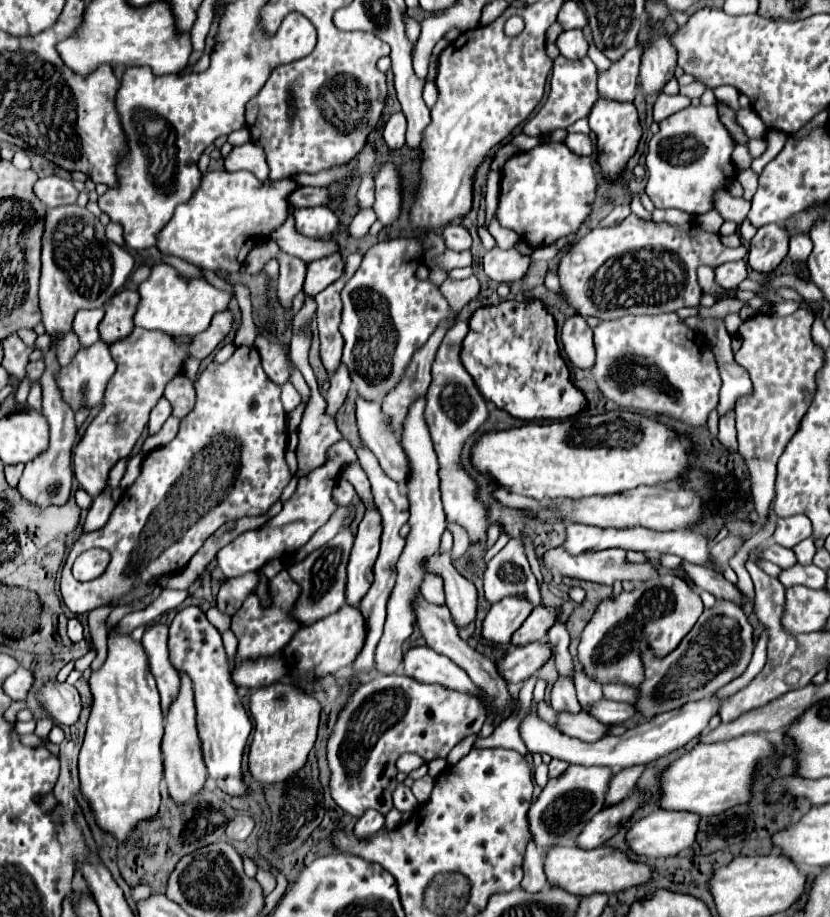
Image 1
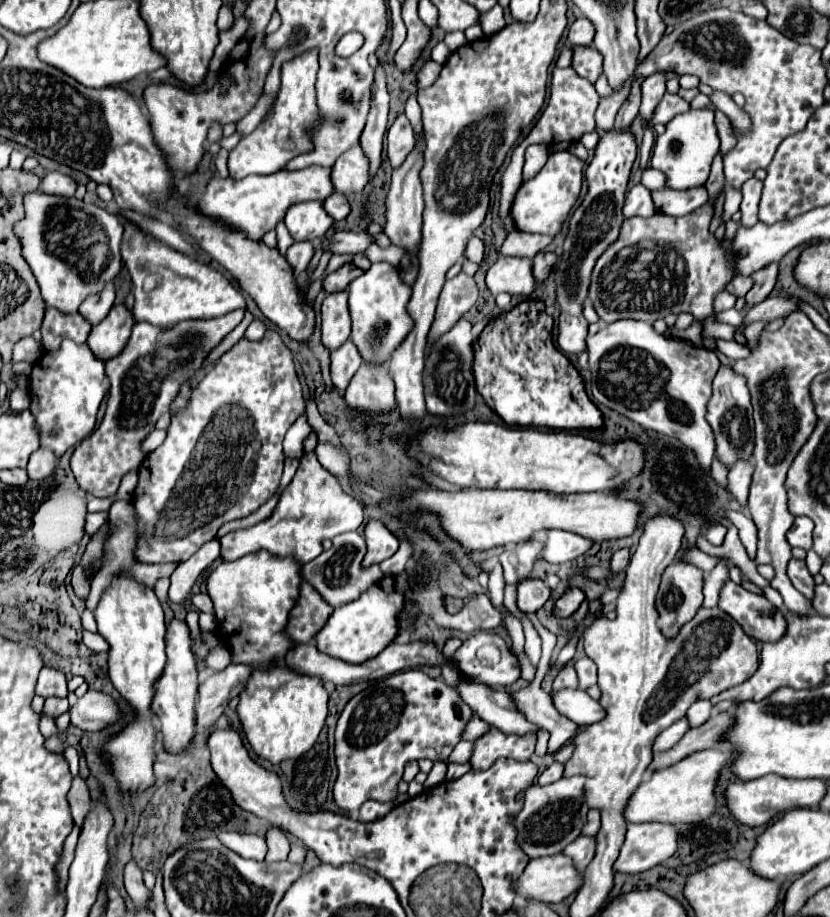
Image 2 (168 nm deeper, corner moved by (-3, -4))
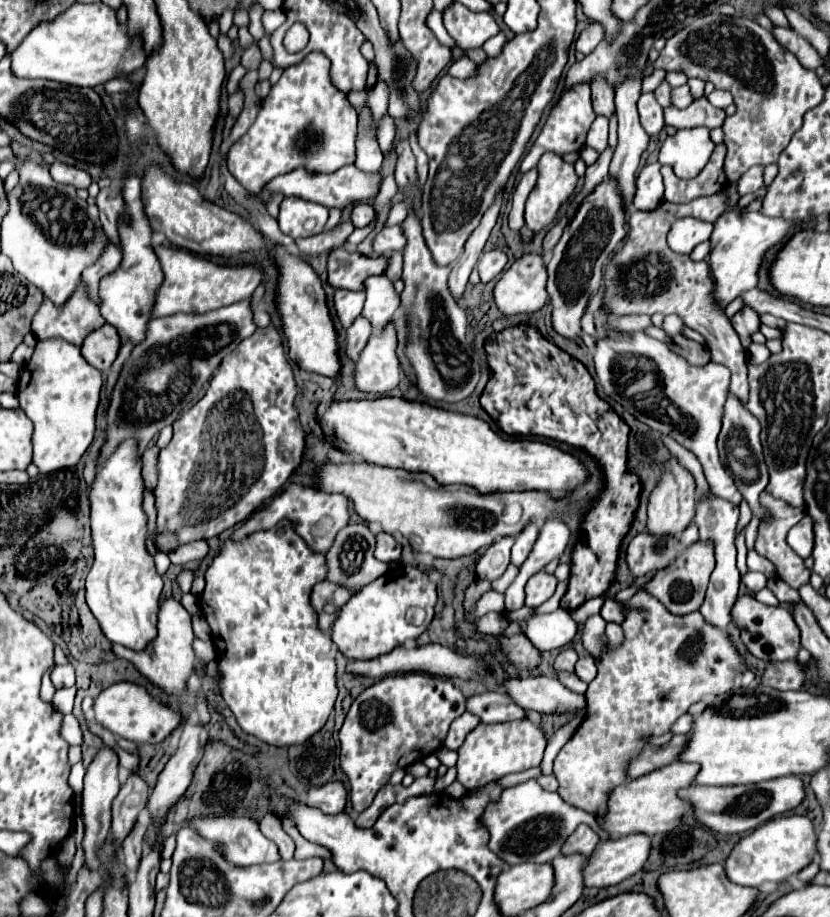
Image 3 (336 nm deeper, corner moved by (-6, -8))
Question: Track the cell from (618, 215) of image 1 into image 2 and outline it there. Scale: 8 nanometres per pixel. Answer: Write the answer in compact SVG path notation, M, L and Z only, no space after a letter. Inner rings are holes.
M637 183L635 187L631 187L627 191L627 199L625 199L625 207L623 207L625 217L651 217L655 215L655 205L651 199L651 191L647 187L643 187L641 183Z

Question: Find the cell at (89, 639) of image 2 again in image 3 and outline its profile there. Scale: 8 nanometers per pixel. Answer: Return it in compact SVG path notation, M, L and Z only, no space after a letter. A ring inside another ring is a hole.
M168 599L160 605L158 613L158 637L150 643L150 649L144 649L142 653L134 653L122 645L112 645L112 653L120 659L132 661L132 665L158 689L162 689L170 697L182 697L186 691L186 683L190 675L194 673L194 631L192 631L192 617L190 613L174 599Z

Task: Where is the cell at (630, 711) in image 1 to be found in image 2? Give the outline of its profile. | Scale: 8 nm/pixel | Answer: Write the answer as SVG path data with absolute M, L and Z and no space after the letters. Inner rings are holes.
M551 689L549 695L553 699L555 709L563 717L571 719L573 723L577 723L581 727L591 725L605 717L605 711L601 709L601 705L581 689L559 689L559 691Z

